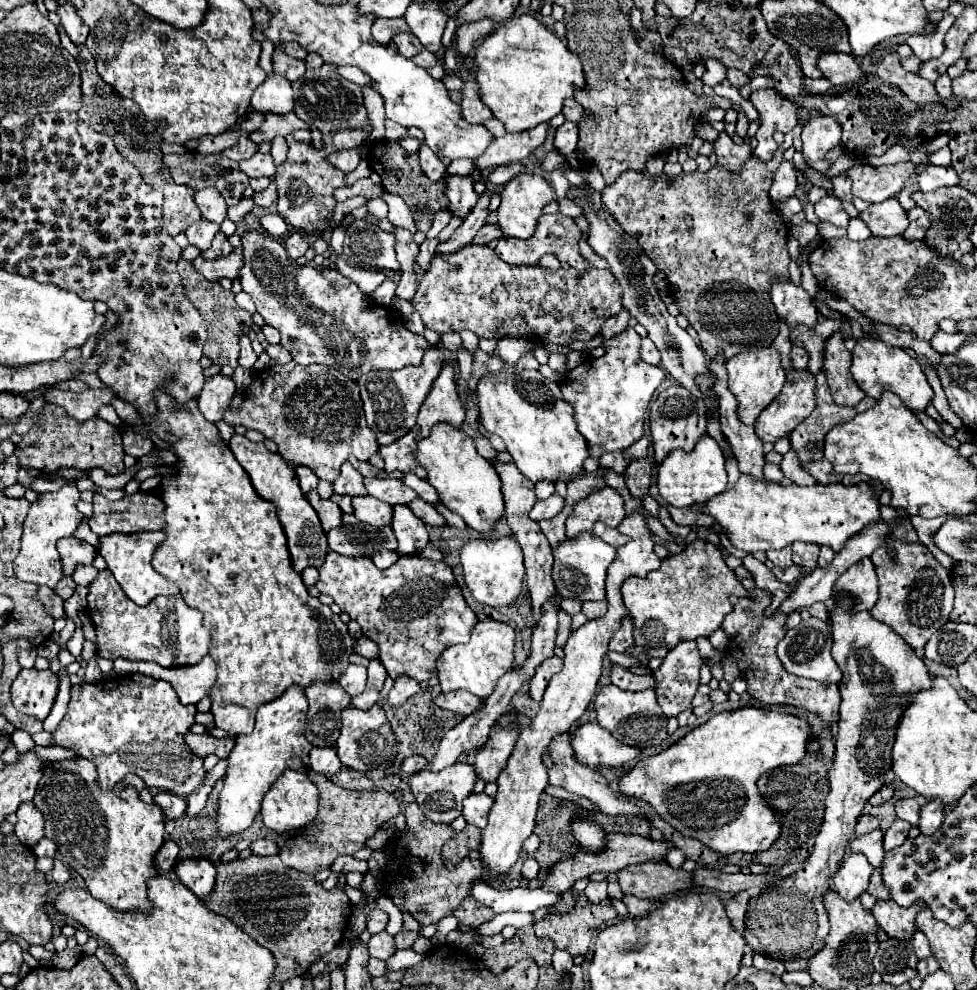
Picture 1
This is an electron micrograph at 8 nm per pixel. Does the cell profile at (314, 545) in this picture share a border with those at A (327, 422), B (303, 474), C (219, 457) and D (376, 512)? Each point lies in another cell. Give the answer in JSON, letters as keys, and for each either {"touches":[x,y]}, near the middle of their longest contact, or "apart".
{"A":{"touches":[284,460]},"B":{"touches":[298,481]},"C":{"touches":[269,502]},"D":"apart"}

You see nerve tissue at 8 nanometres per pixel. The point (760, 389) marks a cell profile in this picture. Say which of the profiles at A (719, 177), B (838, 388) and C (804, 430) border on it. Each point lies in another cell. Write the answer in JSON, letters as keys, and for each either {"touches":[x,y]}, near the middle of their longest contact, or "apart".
{"A":{"touches":[748,350]},"B":"apart","C":"apart"}

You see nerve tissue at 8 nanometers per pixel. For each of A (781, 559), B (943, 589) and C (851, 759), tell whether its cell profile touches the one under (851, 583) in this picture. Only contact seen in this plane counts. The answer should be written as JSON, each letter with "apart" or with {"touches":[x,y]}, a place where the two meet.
{"A":"apart","B":{"touches":[877,581]},"C":{"touches":[852,597]}}

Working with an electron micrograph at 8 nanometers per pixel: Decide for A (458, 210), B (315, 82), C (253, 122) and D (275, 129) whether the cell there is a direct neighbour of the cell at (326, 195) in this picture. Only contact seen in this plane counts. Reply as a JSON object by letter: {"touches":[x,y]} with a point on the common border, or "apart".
{"A":"apart","B":{"touches":[347,129]},"C":"apart","D":{"touches":[296,138]}}

